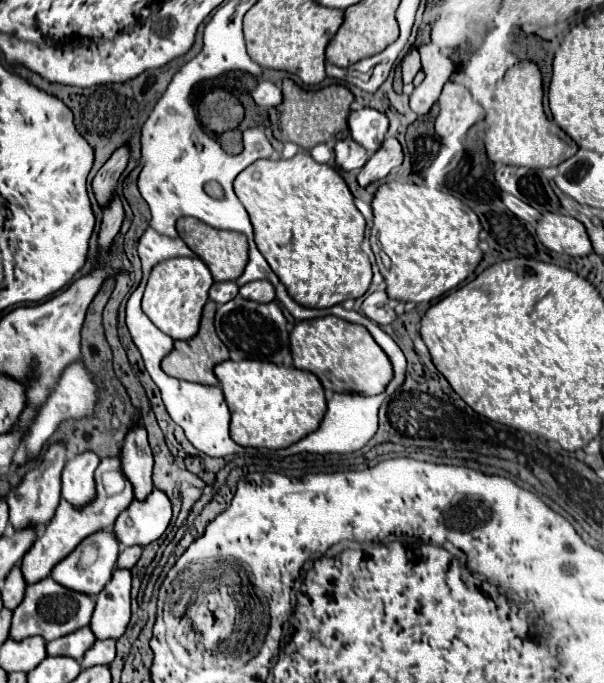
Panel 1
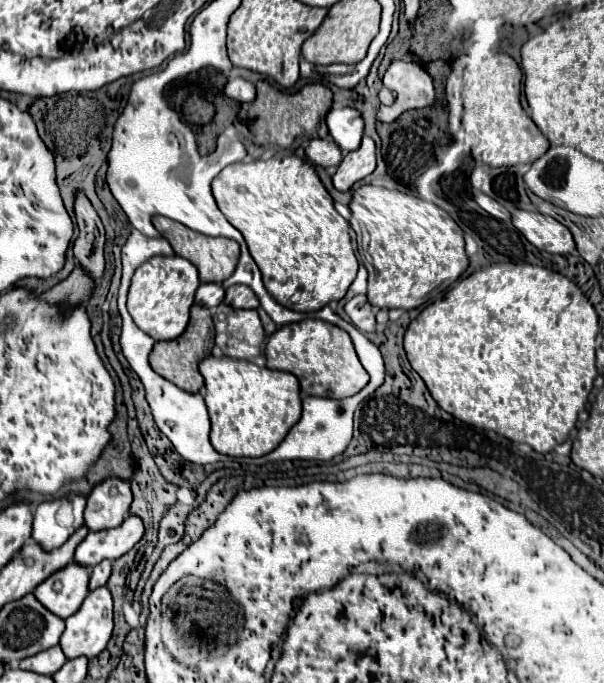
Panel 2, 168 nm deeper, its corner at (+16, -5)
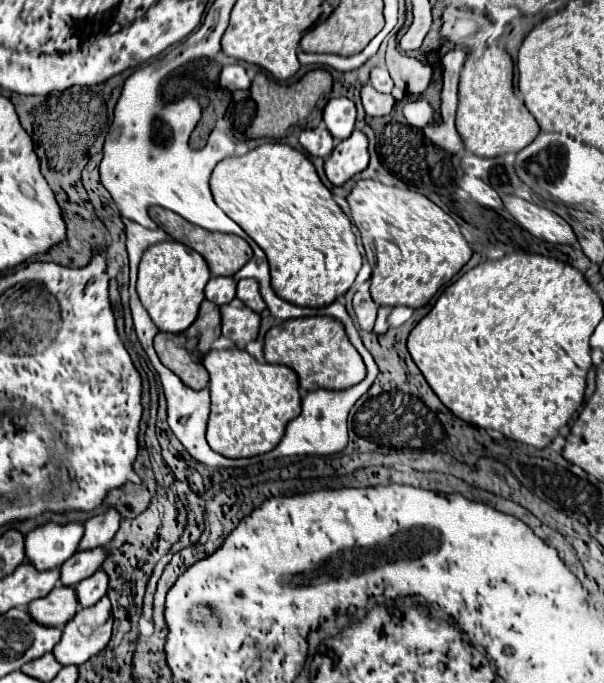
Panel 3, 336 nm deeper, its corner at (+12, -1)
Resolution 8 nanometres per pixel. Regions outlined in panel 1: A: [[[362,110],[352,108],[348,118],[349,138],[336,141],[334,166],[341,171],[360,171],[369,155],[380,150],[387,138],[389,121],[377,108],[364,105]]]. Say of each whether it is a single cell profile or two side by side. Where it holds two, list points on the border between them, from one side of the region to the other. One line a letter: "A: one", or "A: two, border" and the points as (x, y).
A: two, border (350, 136), (360, 144), (369, 154)

